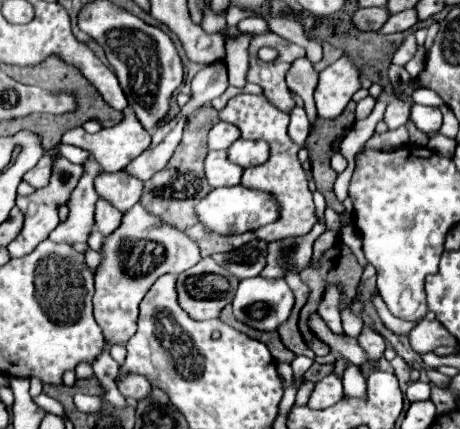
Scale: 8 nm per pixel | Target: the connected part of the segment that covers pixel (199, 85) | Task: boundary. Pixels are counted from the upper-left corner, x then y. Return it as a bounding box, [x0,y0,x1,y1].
[182,62,228,116]

